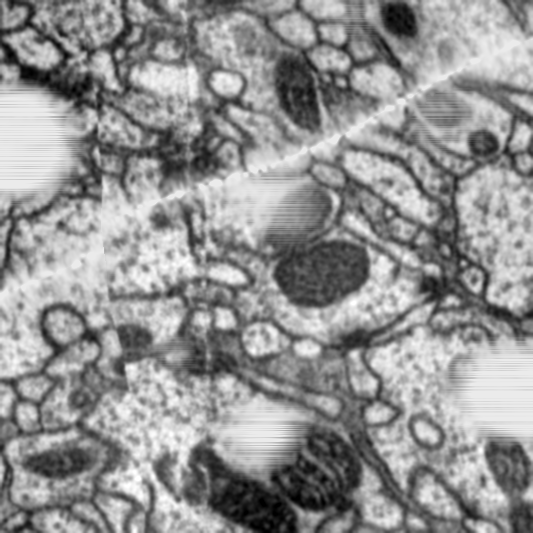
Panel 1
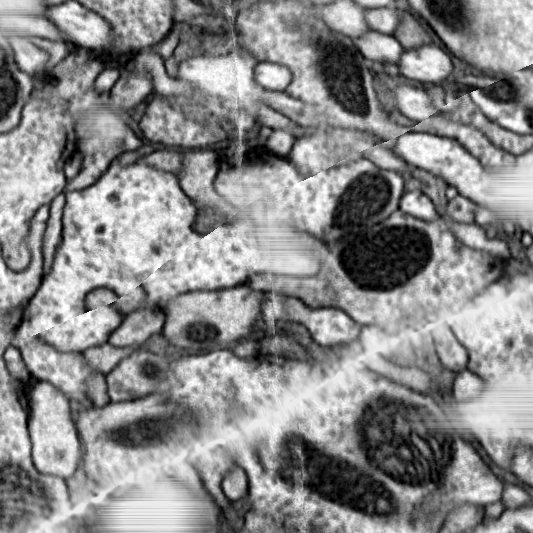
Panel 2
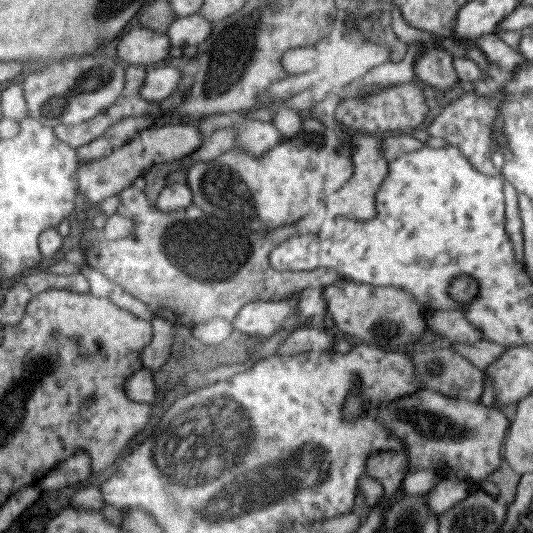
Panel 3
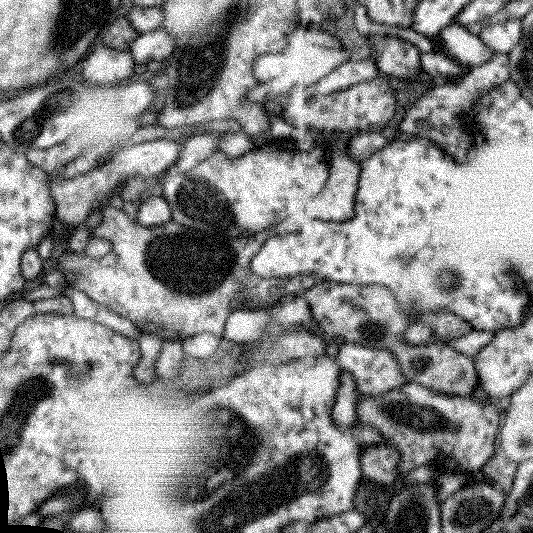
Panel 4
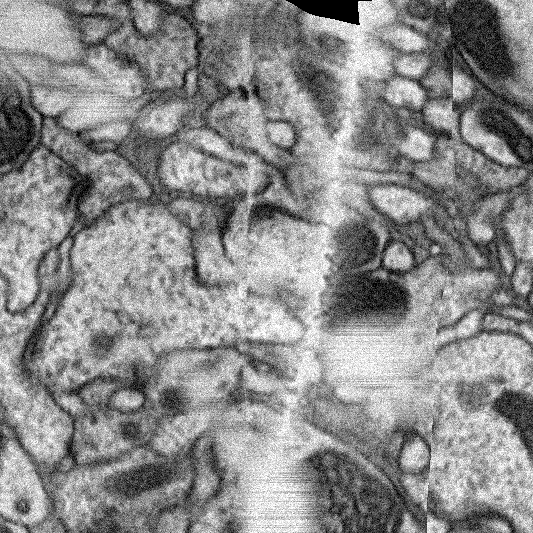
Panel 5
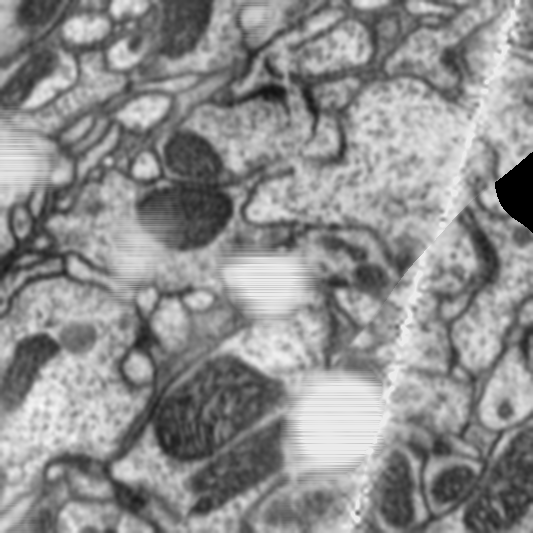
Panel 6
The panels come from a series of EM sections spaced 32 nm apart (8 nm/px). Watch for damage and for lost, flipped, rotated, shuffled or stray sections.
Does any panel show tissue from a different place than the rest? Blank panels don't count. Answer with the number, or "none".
none

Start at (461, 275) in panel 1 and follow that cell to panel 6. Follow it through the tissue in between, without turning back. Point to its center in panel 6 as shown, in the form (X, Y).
(22, 224)

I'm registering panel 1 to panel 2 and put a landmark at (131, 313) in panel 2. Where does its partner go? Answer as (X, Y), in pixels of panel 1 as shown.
(67, 343)

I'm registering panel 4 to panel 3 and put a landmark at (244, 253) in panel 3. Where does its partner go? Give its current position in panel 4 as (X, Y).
(227, 263)

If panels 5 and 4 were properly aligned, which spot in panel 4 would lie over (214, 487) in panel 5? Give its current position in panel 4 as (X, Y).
(333, 421)

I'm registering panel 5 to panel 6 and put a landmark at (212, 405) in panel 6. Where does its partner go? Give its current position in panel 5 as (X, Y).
(342, 498)

